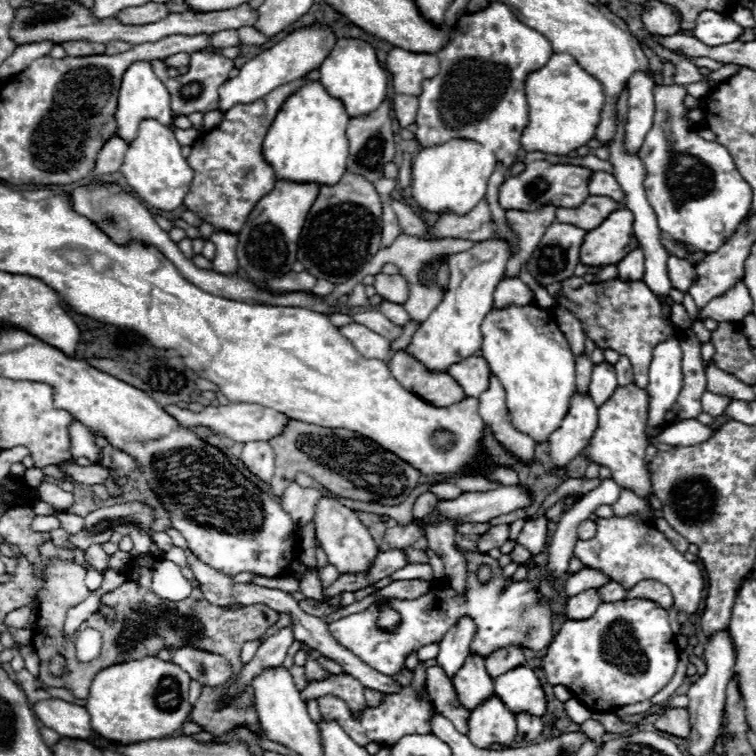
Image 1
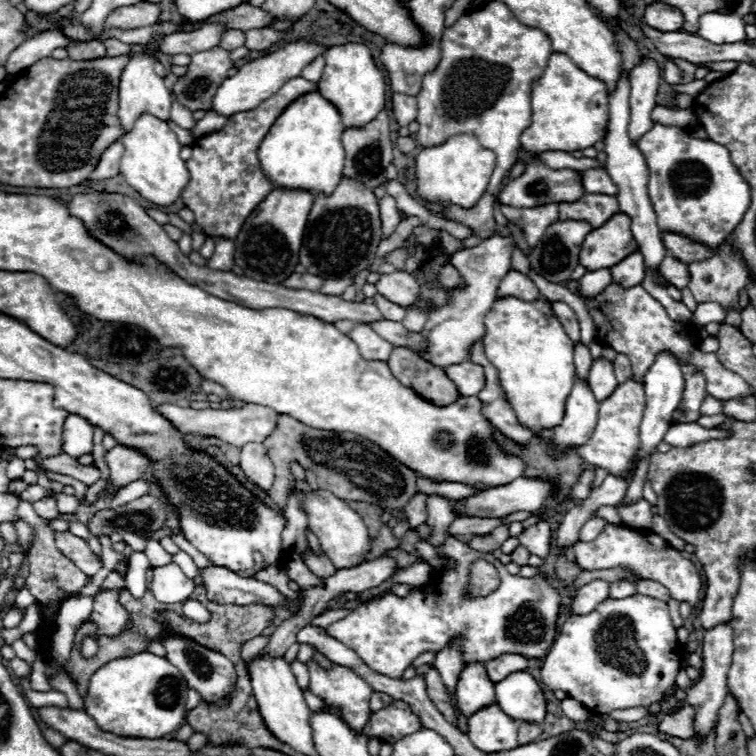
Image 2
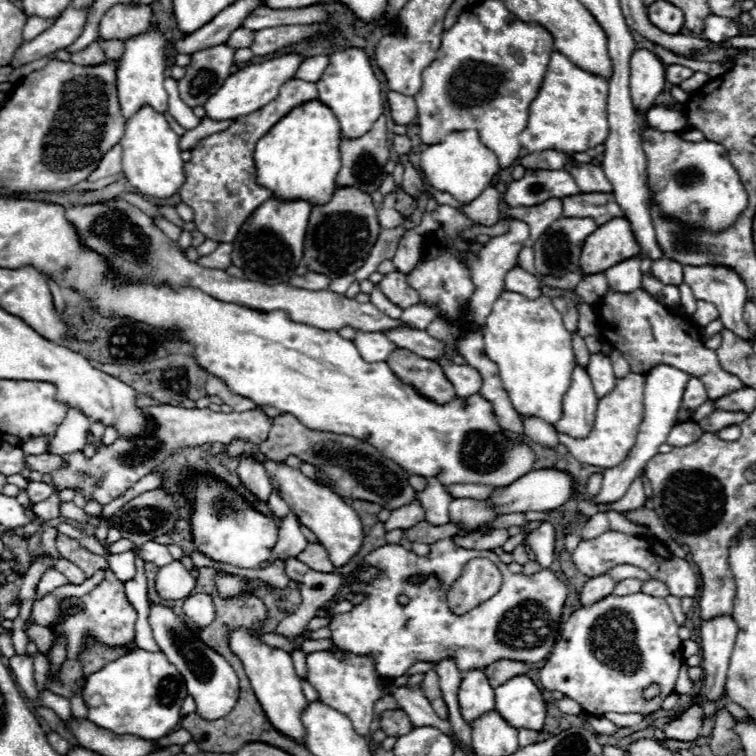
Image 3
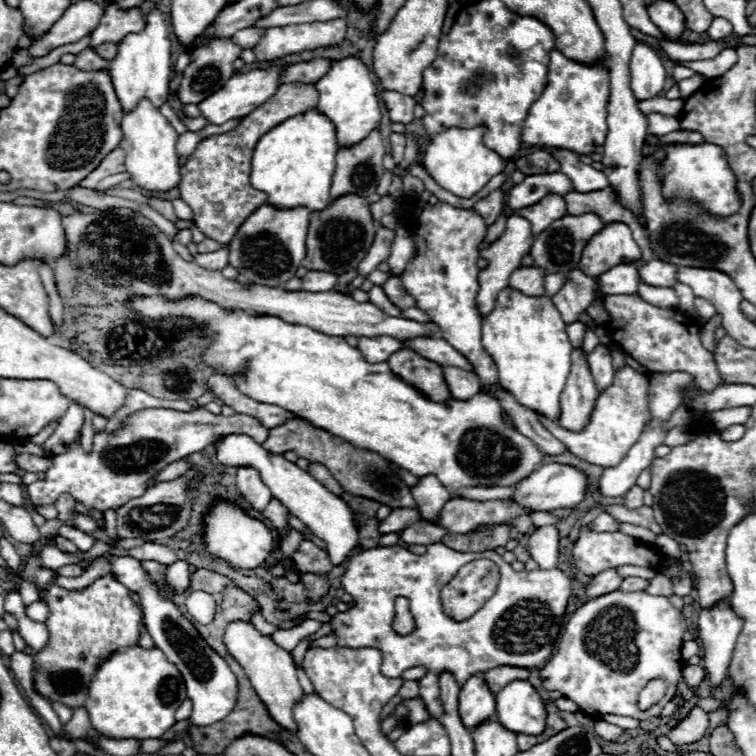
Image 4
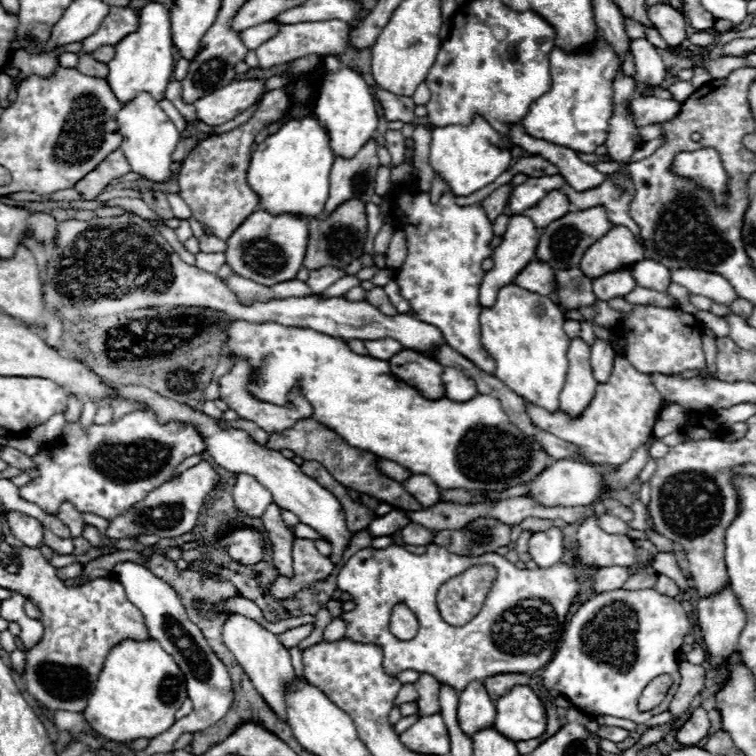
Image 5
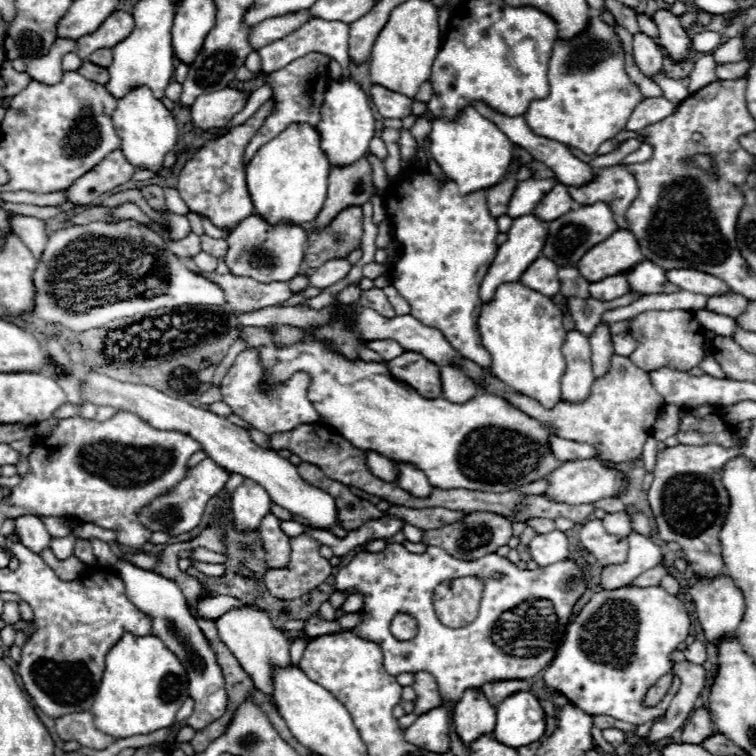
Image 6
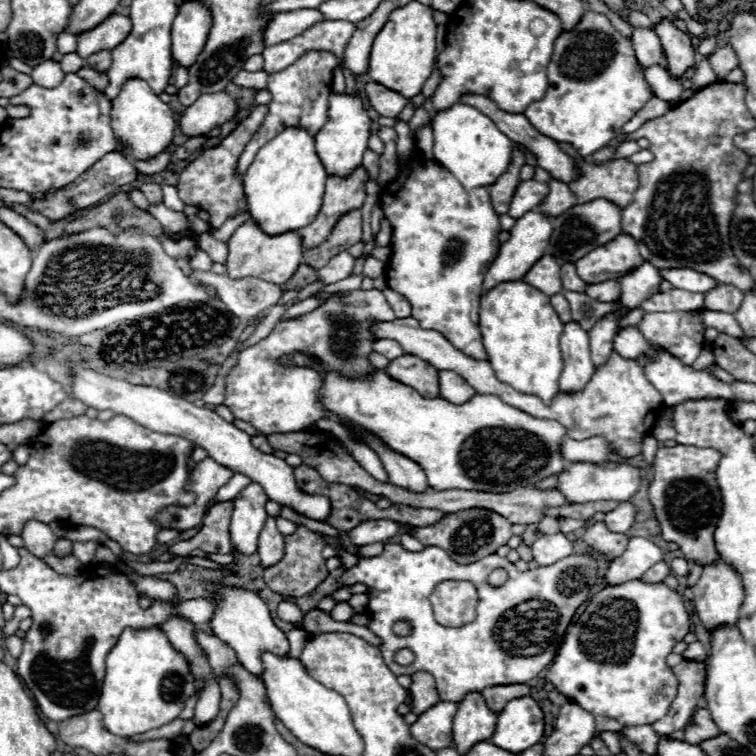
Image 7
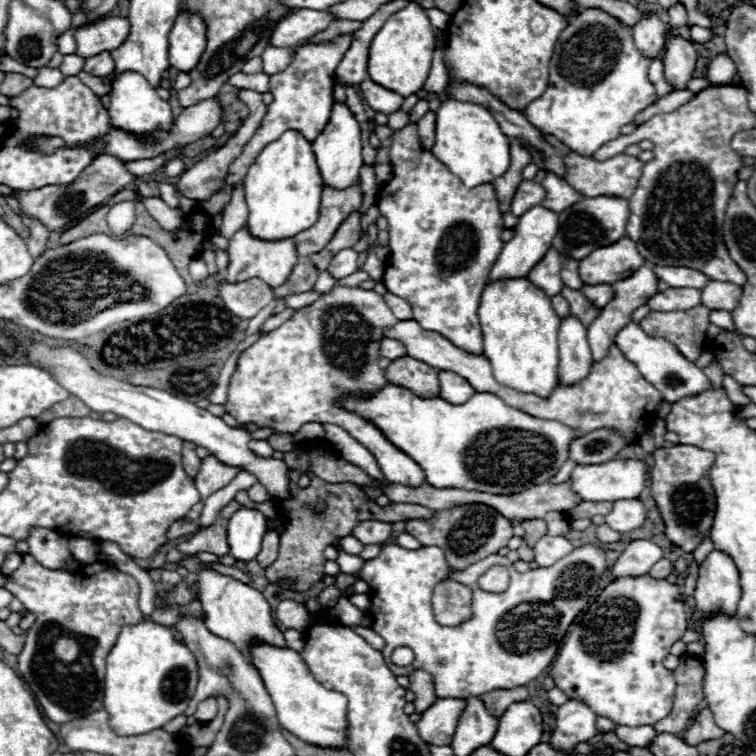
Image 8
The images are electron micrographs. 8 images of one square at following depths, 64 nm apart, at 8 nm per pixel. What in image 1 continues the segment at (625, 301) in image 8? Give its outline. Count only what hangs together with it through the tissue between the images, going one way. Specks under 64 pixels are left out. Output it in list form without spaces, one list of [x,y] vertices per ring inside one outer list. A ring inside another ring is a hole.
[[[670,256],[666,264],[668,264],[668,276],[672,280],[672,286],[680,292],[688,292],[698,276],[694,272],[694,264],[690,264],[688,260],[676,258],[676,256]],[[608,362],[596,364],[592,368],[592,380],[590,380],[590,392],[588,392],[592,402],[600,408],[614,394],[616,388],[618,388],[618,384],[616,384],[614,366]]]

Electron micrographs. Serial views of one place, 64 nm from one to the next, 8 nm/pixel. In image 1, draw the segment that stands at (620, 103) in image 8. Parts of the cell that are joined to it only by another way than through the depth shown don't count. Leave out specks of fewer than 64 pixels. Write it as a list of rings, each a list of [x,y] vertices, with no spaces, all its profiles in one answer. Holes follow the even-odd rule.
[[[552,54],[538,72],[530,72],[524,92],[528,98],[528,126],[522,130],[520,144],[526,152],[538,150],[544,154],[566,156],[594,138],[594,128],[600,120],[606,96],[602,84],[570,54]]]

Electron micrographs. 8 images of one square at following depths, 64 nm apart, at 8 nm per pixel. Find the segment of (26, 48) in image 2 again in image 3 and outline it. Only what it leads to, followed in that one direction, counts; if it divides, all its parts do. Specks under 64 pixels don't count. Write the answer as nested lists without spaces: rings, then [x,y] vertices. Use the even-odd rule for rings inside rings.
[[[66,8],[62,18],[48,28],[46,32],[42,32],[40,36],[36,36],[30,42],[24,42],[22,48],[18,48],[18,52],[14,54],[14,60],[10,60],[10,68],[20,68],[24,64],[30,64],[42,56],[48,56],[60,48],[70,46],[80,34],[82,34],[82,26],[86,22],[86,14],[90,8]]]

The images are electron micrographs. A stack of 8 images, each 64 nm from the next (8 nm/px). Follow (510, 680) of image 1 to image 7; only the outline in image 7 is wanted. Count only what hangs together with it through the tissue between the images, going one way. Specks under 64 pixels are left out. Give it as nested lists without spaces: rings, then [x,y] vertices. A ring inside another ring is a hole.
[[[532,696],[514,698],[498,712],[498,724],[494,736],[490,738],[492,744],[520,754],[522,750],[540,742],[544,734],[544,712]]]

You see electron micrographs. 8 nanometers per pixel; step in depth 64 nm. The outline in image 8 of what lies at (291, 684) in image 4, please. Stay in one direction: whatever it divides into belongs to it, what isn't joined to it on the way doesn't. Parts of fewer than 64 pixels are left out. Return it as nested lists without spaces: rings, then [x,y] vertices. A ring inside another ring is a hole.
[[[214,570],[200,572],[198,586],[200,586],[200,602],[202,602],[204,614],[206,614],[206,618],[204,618],[206,628],[210,628],[210,632],[214,632],[216,636],[230,640],[242,652],[242,656],[246,656],[246,660],[250,660],[252,666],[254,666],[254,662],[252,662],[250,650],[254,644],[270,644],[270,646],[286,648],[284,634],[276,628],[276,624],[272,620],[270,604],[266,602],[262,592],[258,592],[230,576],[222,576]]]

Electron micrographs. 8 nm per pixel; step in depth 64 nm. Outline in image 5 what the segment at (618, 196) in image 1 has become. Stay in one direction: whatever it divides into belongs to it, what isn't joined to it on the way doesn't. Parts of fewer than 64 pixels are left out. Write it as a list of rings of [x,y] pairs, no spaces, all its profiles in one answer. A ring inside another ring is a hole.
[[[520,124],[512,126],[510,136],[512,136],[514,144],[522,146],[526,152],[540,154],[546,160],[550,160],[552,164],[556,164],[558,174],[564,176],[568,186],[572,186],[578,192],[584,192],[588,188],[596,188],[606,180],[606,174],[598,172],[592,164],[582,162],[574,150],[564,148],[564,146],[556,146],[556,144],[550,144],[544,140],[534,140],[532,136],[528,136],[524,132],[524,128]]]

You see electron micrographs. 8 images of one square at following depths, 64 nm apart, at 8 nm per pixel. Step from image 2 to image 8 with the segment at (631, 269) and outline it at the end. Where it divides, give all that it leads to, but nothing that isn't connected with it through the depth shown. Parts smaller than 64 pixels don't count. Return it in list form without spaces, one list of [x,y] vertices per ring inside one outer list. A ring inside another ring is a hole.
[[[596,284],[596,286],[586,286],[580,290],[590,302],[596,306],[606,306],[614,298],[614,286],[612,284]]]

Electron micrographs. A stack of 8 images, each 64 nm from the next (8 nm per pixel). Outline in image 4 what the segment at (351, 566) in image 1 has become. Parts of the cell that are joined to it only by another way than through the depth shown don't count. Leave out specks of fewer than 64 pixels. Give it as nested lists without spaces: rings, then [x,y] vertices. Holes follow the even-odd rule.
[[[230,434],[224,436],[222,440],[216,442],[216,452],[218,452],[218,462],[224,466],[252,466],[260,472],[264,484],[270,488],[272,496],[278,498],[292,516],[300,518],[314,536],[326,542],[328,556],[334,566],[340,566],[352,550],[358,546],[358,526],[354,524],[352,510],[350,506],[336,494],[332,494],[328,488],[324,488],[318,480],[314,480],[308,472],[300,470],[296,464],[284,460],[278,454],[266,452],[258,442],[254,442],[250,436],[244,434]]]

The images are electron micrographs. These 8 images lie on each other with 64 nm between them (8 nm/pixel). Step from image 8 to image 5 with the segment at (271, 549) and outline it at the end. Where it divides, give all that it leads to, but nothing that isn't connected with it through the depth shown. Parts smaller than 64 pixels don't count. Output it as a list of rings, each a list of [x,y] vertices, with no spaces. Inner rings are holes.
[[[270,504],[270,508],[266,508],[266,512],[262,514],[262,522],[264,522],[264,530],[266,536],[272,544],[272,560],[276,564],[276,568],[280,570],[280,574],[284,576],[292,576],[292,540],[294,536],[290,536],[288,526],[284,524],[282,516],[280,516],[280,506],[278,504]]]

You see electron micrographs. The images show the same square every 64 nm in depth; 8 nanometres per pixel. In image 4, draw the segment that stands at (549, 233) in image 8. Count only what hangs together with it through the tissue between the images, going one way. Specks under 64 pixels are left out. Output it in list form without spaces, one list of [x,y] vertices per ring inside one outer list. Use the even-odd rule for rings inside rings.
[[[510,216],[506,220],[506,230],[504,234],[492,242],[486,250],[482,250],[482,258],[488,260],[486,268],[482,268],[478,272],[478,294],[476,294],[476,308],[480,310],[480,316],[486,316],[492,312],[494,308],[494,302],[496,302],[496,296],[500,290],[504,290],[508,286],[508,278],[510,274],[520,268],[520,260],[526,252],[530,252],[532,248],[532,242],[534,242],[534,236],[532,236],[532,230],[530,230],[530,222],[524,220],[522,216]]]

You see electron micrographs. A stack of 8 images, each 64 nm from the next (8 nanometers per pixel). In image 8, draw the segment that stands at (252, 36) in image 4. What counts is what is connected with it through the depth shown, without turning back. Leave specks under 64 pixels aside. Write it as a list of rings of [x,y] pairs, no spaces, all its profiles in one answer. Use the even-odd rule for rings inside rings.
[[[296,10],[276,24],[270,46],[292,46],[324,30],[332,20],[336,18],[326,10]]]

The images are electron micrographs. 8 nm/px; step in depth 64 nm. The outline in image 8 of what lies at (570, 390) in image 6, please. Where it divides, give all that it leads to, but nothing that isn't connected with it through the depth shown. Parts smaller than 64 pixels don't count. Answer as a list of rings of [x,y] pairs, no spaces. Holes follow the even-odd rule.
[[[574,316],[562,320],[560,326],[560,368],[558,376],[562,384],[576,384],[590,372],[592,354],[586,338],[586,328]]]

